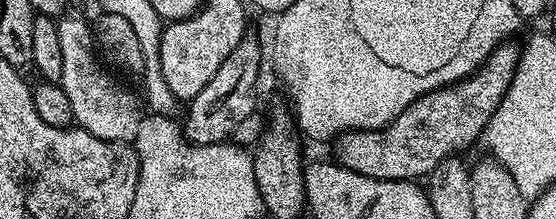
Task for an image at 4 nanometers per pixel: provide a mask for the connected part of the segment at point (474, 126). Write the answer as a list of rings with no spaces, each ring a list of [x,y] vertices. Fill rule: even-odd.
[[[516,42],[499,44],[468,79],[419,96],[402,114],[395,116],[388,127],[343,133],[335,141],[336,156],[340,159],[337,161],[351,172],[379,180],[416,182],[431,176],[445,158],[463,153],[463,148],[483,137],[484,127],[508,93],[520,62],[521,45],[512,43]]]

